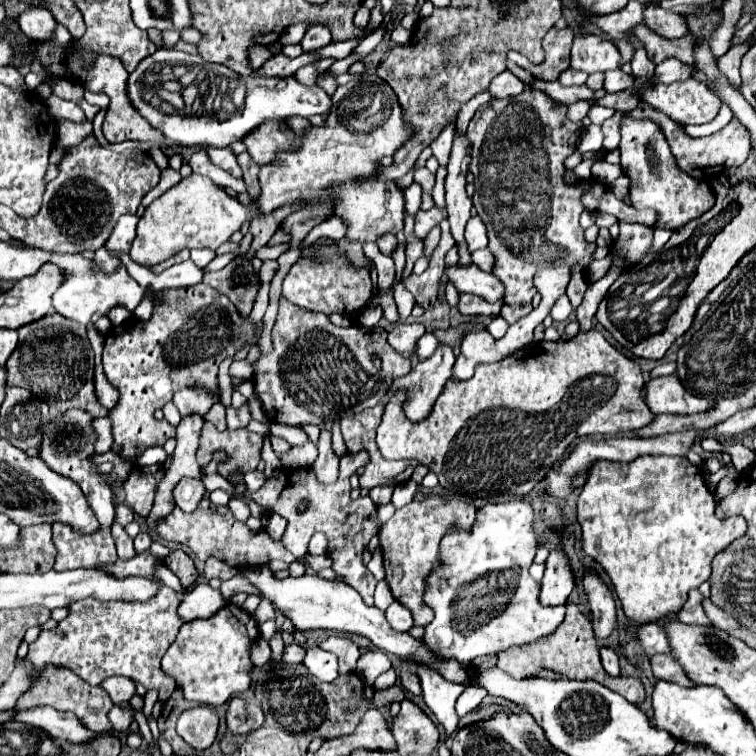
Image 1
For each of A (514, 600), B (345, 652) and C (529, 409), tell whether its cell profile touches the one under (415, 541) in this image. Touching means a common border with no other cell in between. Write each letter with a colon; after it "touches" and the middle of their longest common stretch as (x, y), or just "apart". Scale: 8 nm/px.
A: touches (437, 562)
B: apart
C: touches (461, 497)

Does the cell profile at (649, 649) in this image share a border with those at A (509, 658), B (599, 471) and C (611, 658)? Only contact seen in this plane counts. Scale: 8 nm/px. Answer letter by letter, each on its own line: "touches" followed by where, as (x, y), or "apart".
A: apart
B: touches (648, 623)
C: apart

